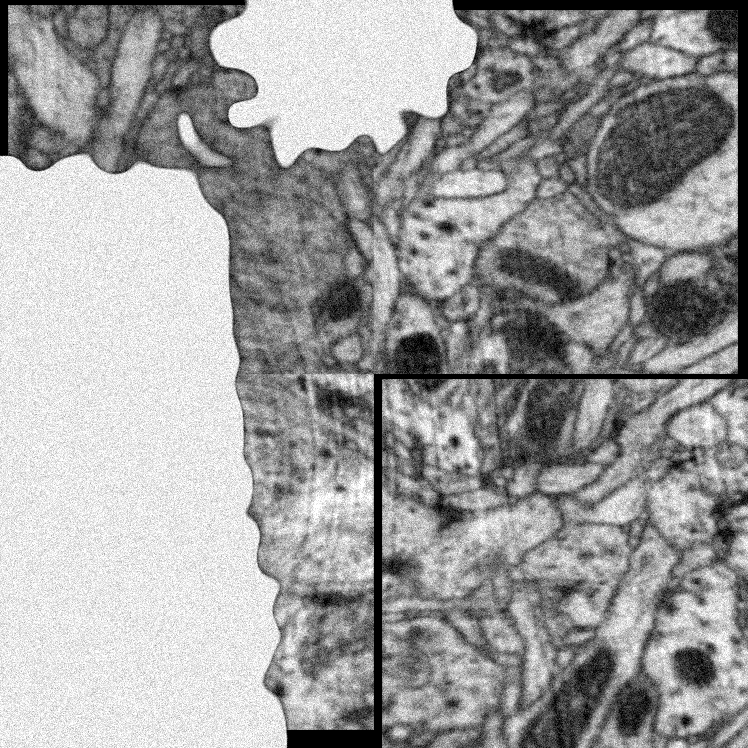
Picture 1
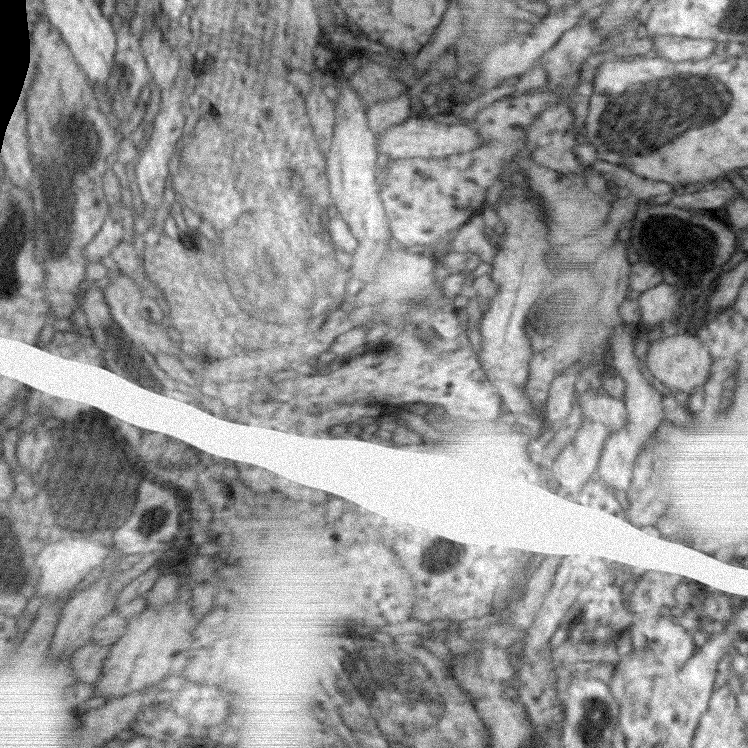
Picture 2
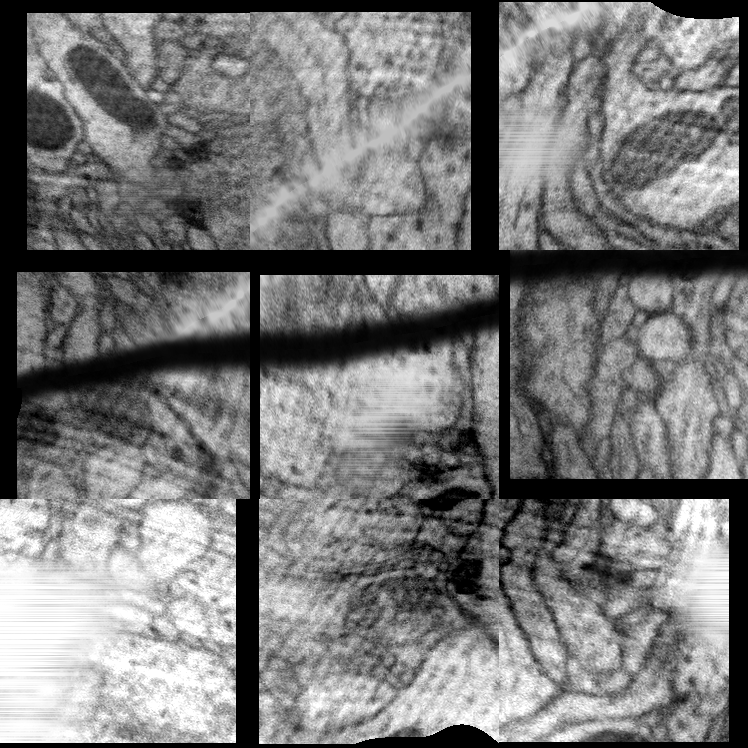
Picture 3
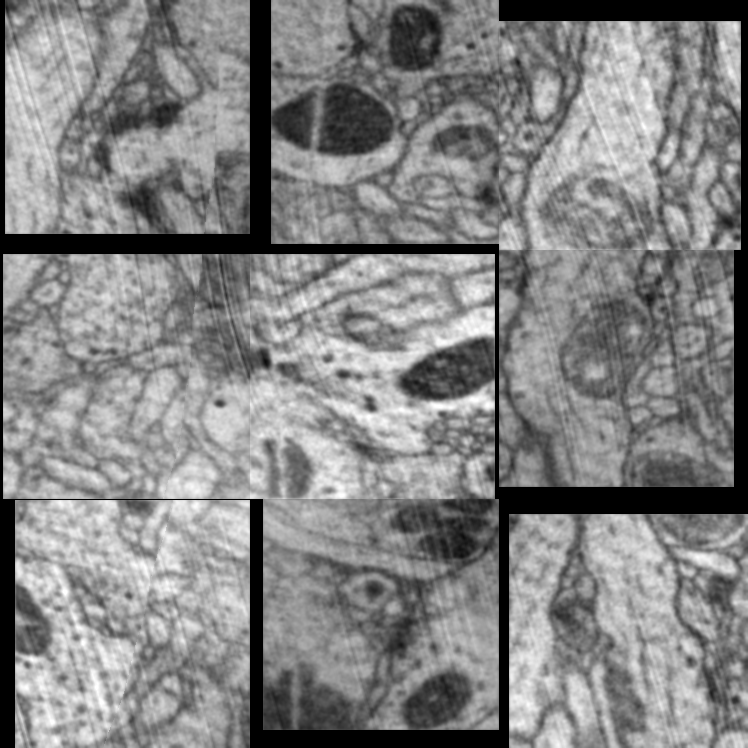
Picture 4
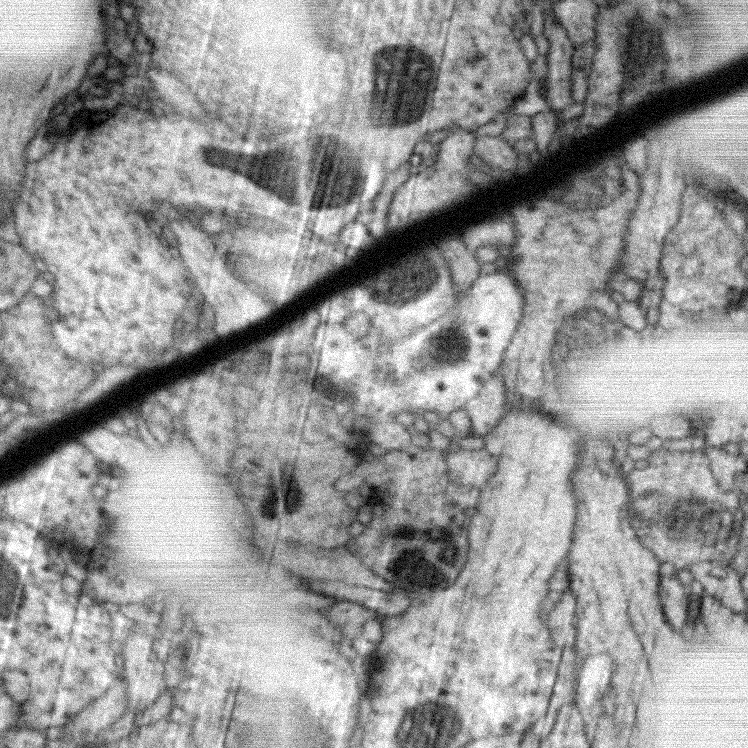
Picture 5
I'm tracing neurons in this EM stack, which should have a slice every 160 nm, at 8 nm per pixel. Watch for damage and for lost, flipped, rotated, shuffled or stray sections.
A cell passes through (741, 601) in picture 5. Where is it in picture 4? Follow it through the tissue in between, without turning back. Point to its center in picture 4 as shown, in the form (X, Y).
(722, 563)

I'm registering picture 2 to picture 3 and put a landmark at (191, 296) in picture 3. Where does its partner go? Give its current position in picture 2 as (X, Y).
(192, 255)

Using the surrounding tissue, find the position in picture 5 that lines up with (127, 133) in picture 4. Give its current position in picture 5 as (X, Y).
(113, 134)

